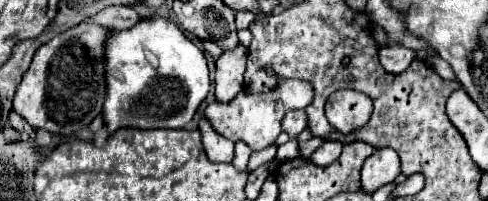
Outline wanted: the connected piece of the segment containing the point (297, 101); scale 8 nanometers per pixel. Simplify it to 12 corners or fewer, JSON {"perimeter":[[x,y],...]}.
{"perimeter":[[282,79],[208,103],[212,129],[262,151],[286,111],[312,103],[312,85]]}

